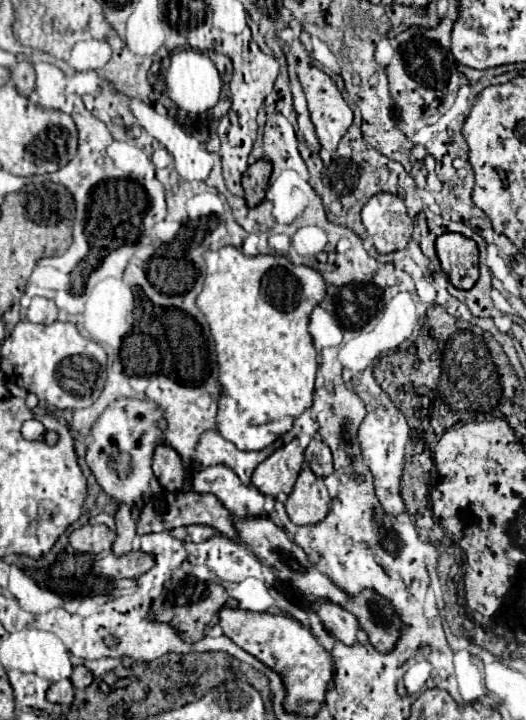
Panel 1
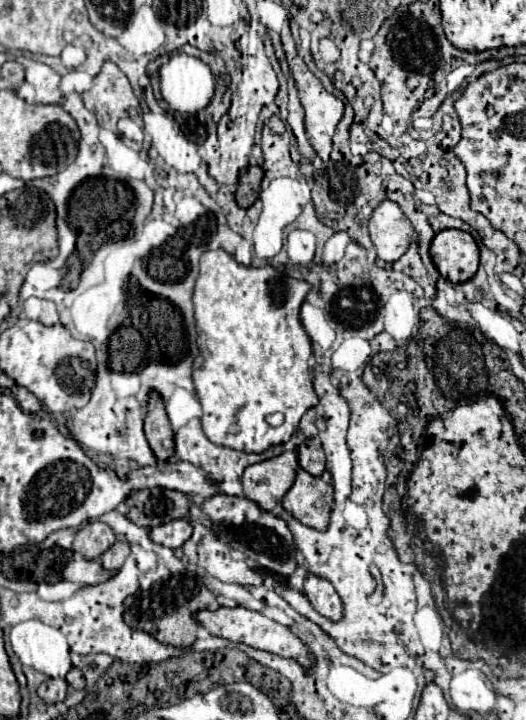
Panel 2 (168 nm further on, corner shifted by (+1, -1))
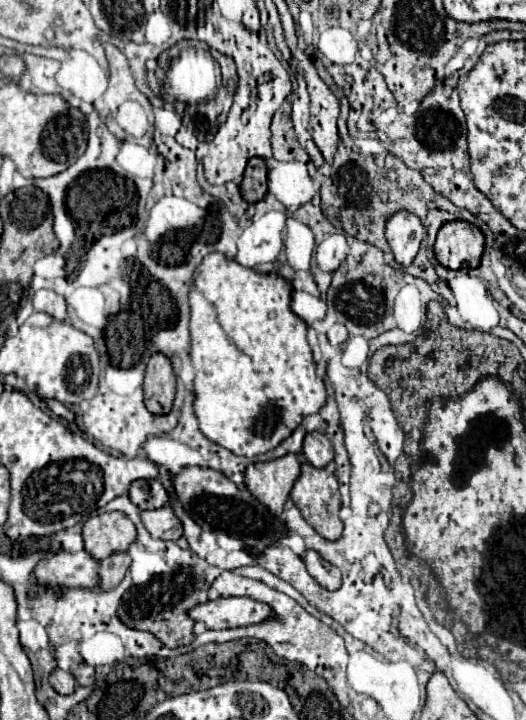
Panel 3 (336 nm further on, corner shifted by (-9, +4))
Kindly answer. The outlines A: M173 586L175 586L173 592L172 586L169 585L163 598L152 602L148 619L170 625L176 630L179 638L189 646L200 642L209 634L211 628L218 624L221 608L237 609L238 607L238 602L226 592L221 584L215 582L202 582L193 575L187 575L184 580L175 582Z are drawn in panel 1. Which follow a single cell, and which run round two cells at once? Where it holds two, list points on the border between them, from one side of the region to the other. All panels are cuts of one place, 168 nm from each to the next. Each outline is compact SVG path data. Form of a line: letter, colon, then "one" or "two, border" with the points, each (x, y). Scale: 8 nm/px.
A: one

